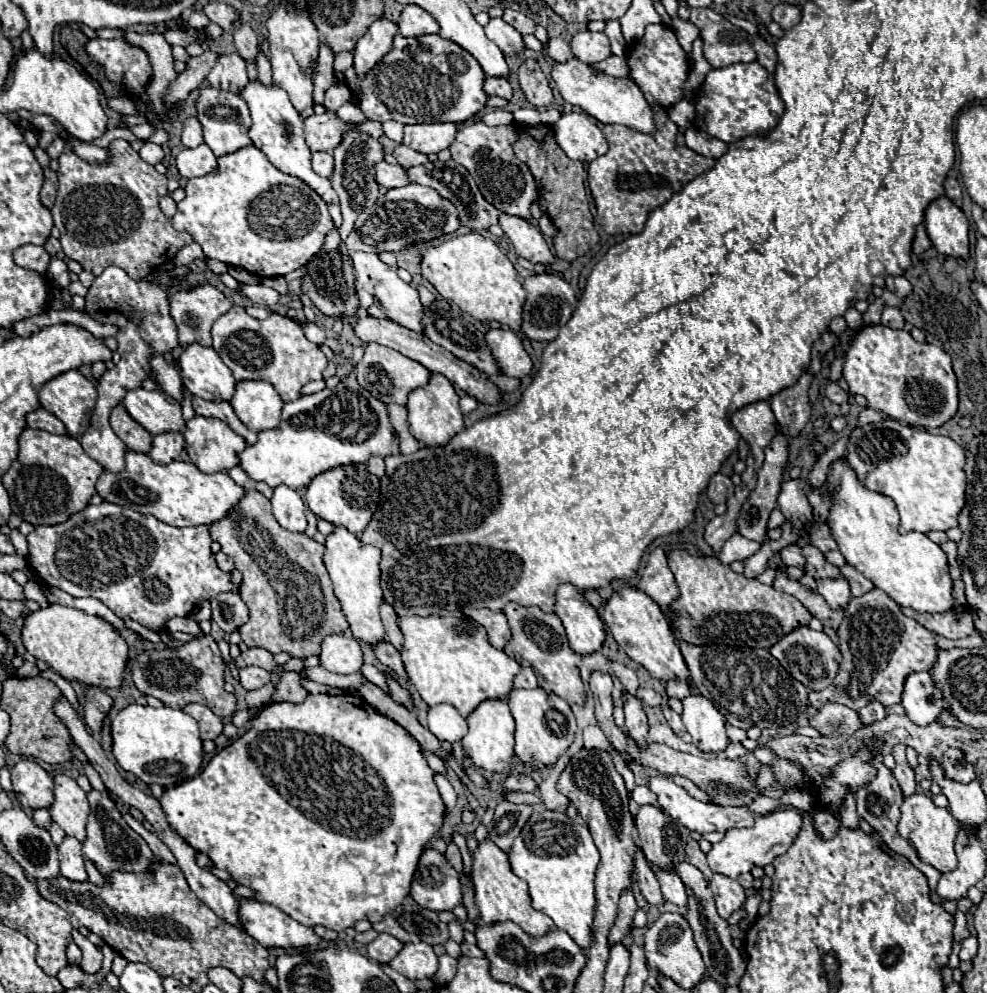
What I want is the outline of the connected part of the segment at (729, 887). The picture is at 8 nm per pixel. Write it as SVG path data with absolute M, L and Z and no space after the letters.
M713 874L709 888L713 890L717 912L721 918L729 918L731 912L739 910L747 898L741 884L733 878L723 876L723 874Z

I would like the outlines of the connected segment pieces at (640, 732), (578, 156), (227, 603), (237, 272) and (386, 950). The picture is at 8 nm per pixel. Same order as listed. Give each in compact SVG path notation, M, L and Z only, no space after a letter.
M623 694L623 708L625 708L625 728L627 728L627 736L637 744L639 750L645 748L647 744L647 716L643 710L641 700L637 700L631 694Z
M583 112L563 114L553 126L555 140L561 150L579 162L591 162L609 150L609 144L597 124Z
M219 594L211 602L213 622L227 634L239 630L249 620L249 610L239 594Z
M230 266L228 269L228 273L233 276L239 283L243 284L257 284L260 283L261 278L259 276L255 276L255 274L251 274L242 268L235 268Z
M379 934L379 938L375 938L367 946L367 956L379 964L389 964L399 954L401 948L403 944L397 942L397 938L393 938L391 934Z

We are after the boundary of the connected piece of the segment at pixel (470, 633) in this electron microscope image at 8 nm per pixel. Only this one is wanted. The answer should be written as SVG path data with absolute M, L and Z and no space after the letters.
M413 616L399 618L399 628L405 634L401 656L409 682L427 706L445 702L467 718L483 700L505 700L509 696L513 678L519 674L521 666L503 650L489 644L485 628L475 620L455 616Z

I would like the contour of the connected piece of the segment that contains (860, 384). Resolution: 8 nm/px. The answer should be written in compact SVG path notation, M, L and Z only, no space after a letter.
M883 324L865 326L857 332L851 348L845 354L843 378L849 384L851 394L861 394L867 398L867 406L883 412L889 418L905 422L909 426L939 428L951 420L957 412L957 380L951 368L949 354L933 344L919 344L905 330L891 330Z

